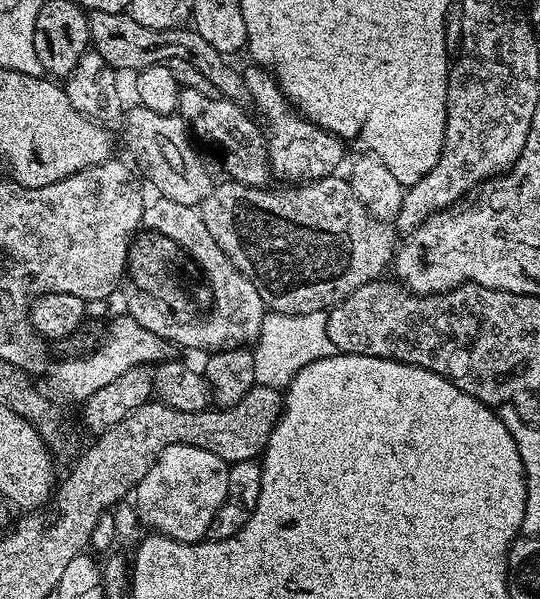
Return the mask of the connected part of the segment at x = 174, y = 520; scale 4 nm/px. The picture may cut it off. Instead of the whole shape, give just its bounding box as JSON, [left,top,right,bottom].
[133,444,229,542]

